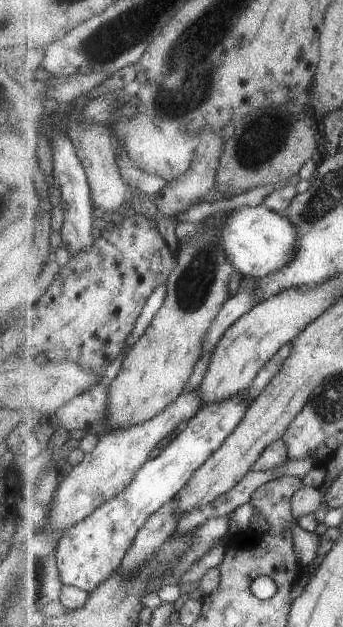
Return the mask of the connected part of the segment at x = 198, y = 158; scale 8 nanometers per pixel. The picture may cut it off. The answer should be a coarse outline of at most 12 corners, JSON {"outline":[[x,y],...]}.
{"outline":[[205,133],[189,170],[152,197],[168,220],[216,190],[223,143]]}

